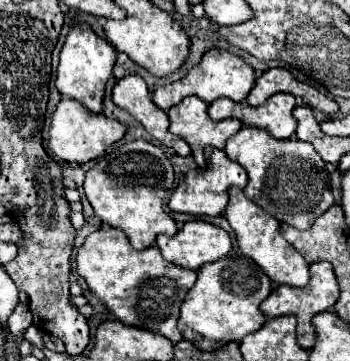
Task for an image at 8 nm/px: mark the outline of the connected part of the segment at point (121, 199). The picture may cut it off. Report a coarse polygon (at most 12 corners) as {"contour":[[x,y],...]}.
{"contour":[[148,141],[112,145],[86,173],[100,221],[148,249],[178,227],[174,171]]}

